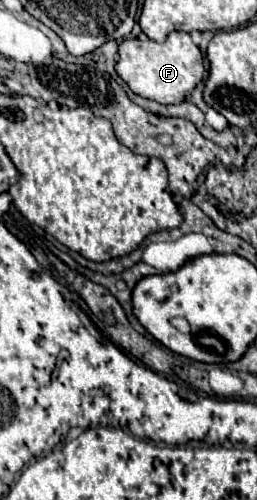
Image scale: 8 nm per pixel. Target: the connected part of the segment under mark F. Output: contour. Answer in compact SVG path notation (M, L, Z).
M170 32L166 42L154 42L150 38L124 40L118 46L120 60L116 64L118 76L128 84L128 88L148 100L160 104L180 104L202 80L204 80L204 62L200 48L192 42L188 32Z

